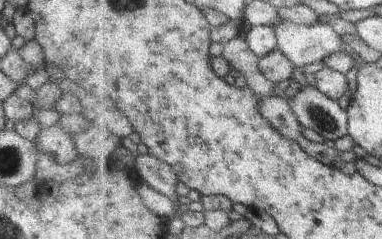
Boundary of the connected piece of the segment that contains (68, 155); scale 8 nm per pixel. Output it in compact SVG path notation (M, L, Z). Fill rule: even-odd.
M57 123L49 127L41 127L34 144L37 151L49 154L56 164L79 162L72 137L64 133Z

